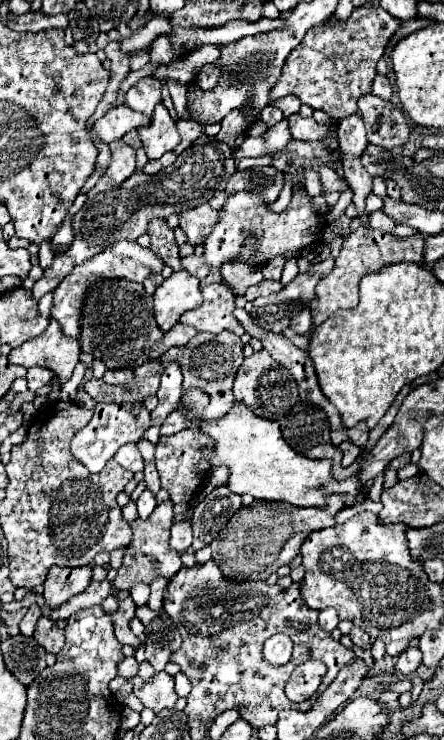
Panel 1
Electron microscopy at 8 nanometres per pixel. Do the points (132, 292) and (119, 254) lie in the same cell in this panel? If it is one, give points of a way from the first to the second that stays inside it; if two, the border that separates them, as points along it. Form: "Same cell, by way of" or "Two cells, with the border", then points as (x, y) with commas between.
Two cells, with the border (78, 339), (80, 336), (82, 301), (84, 301), (86, 293), (97, 286), (98, 281), (122, 278), (142, 283)

